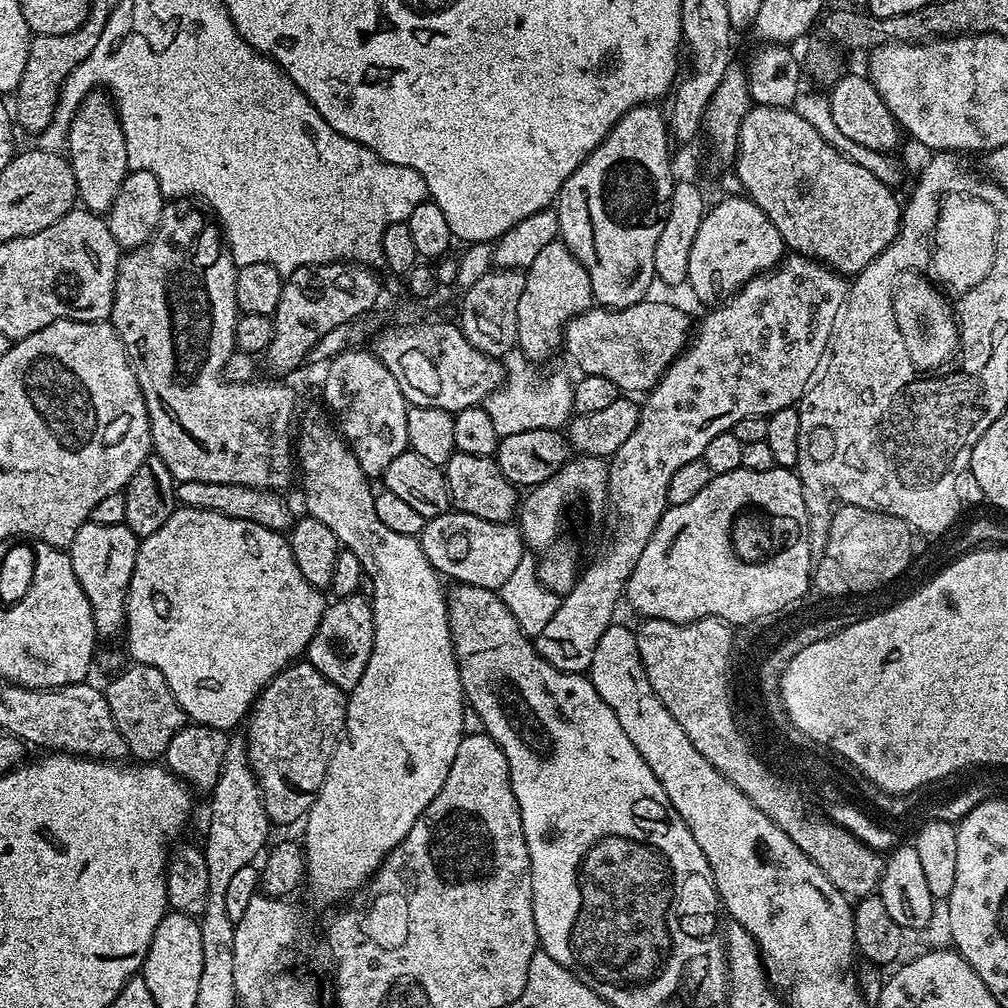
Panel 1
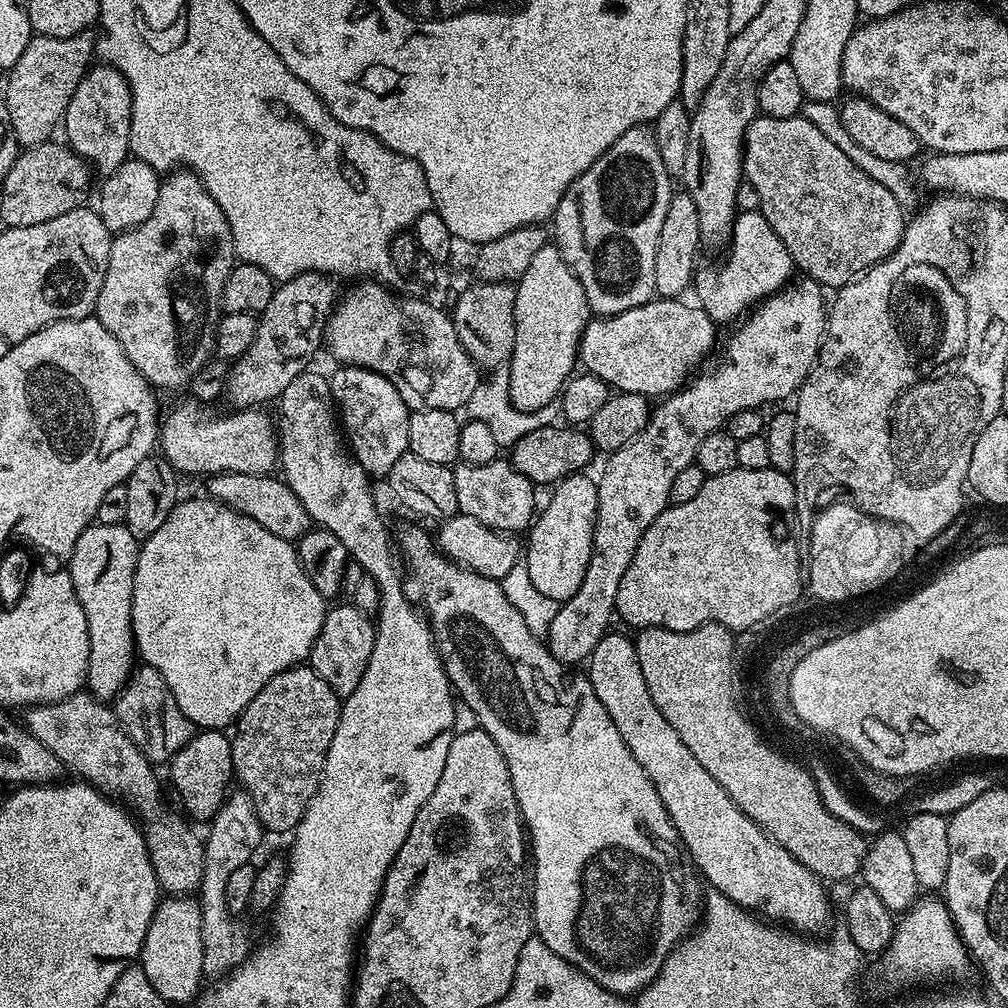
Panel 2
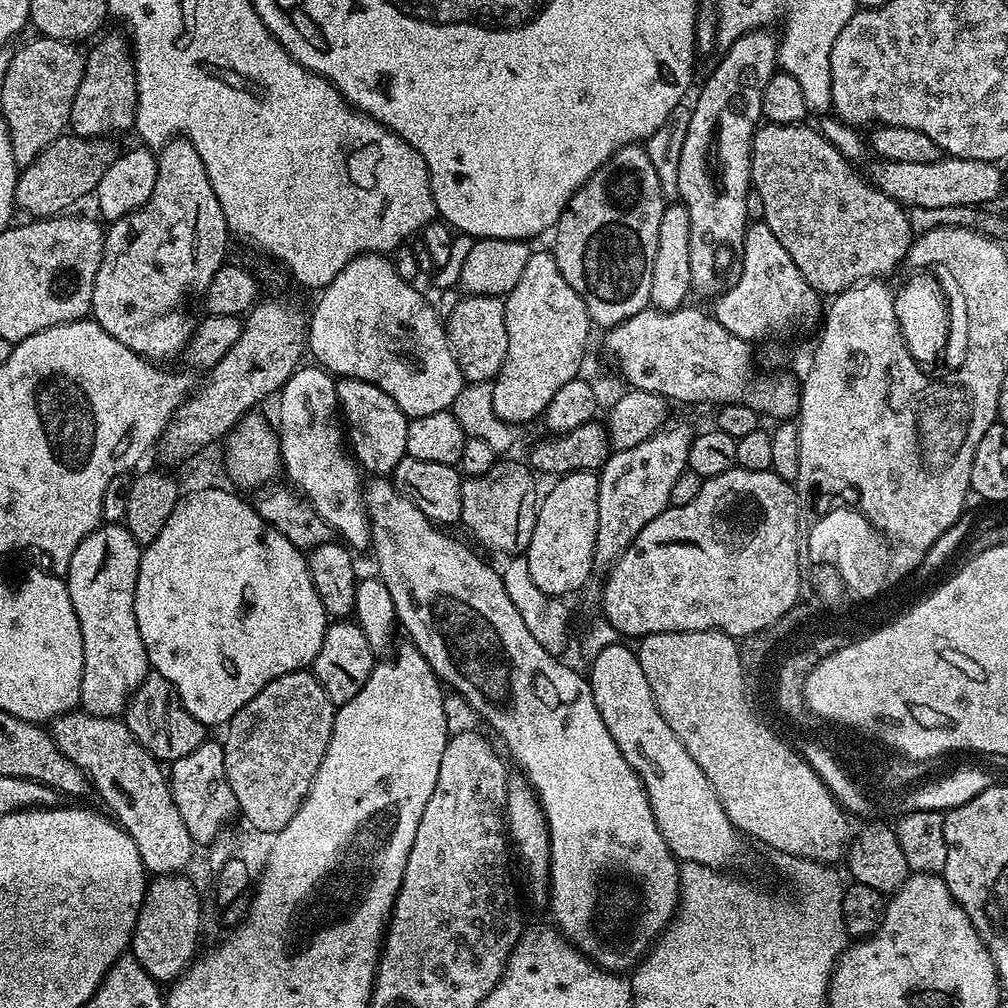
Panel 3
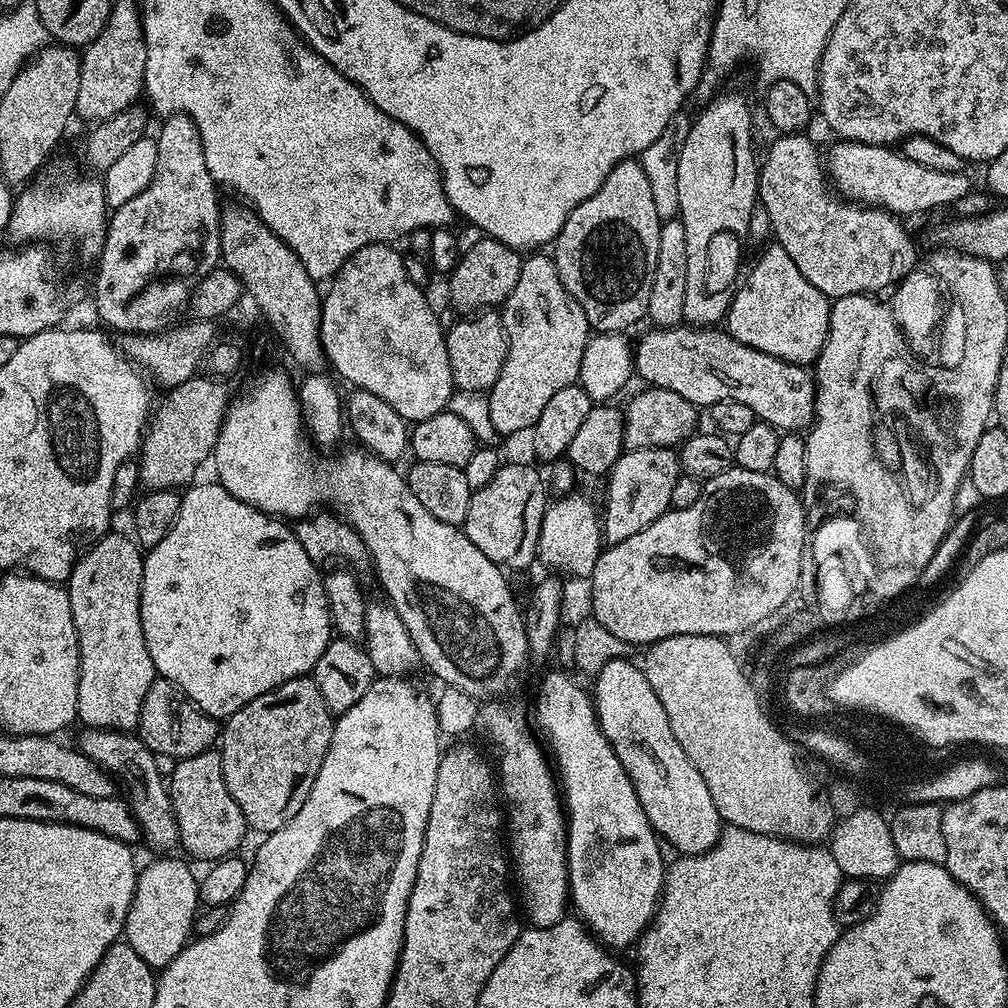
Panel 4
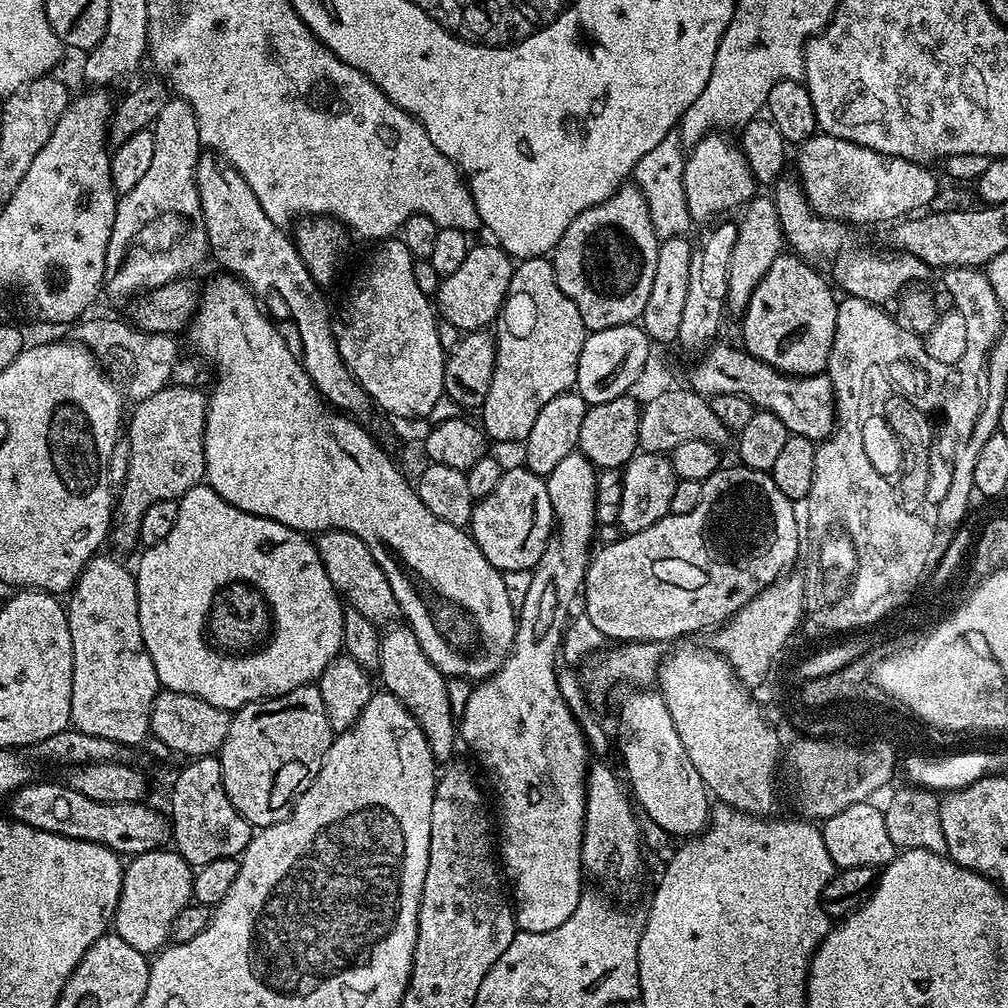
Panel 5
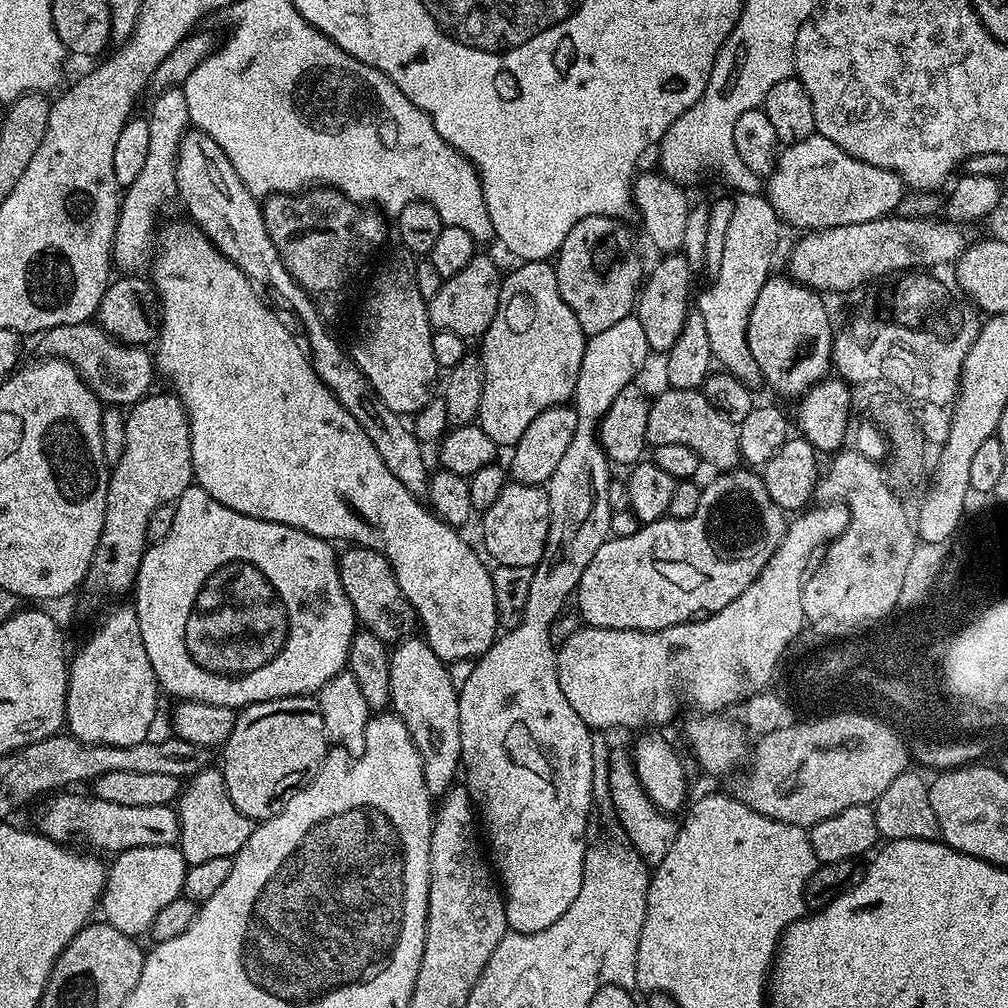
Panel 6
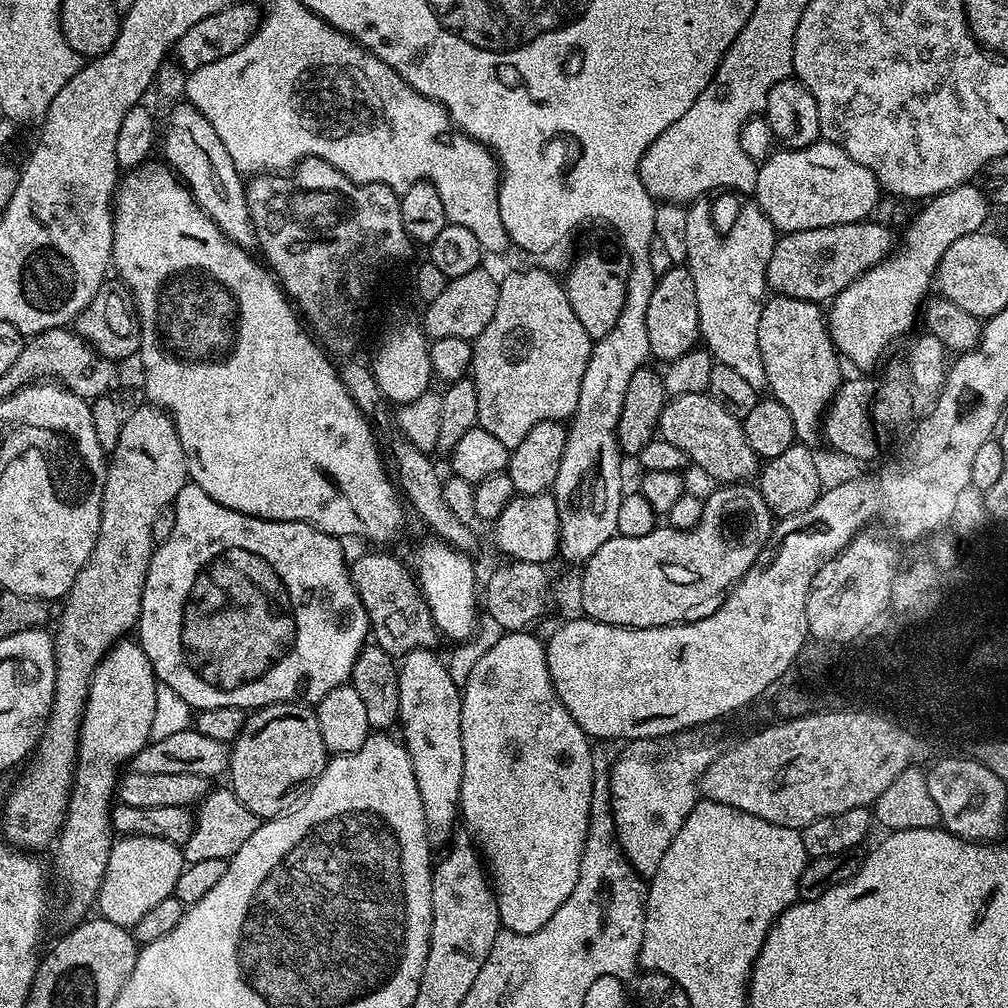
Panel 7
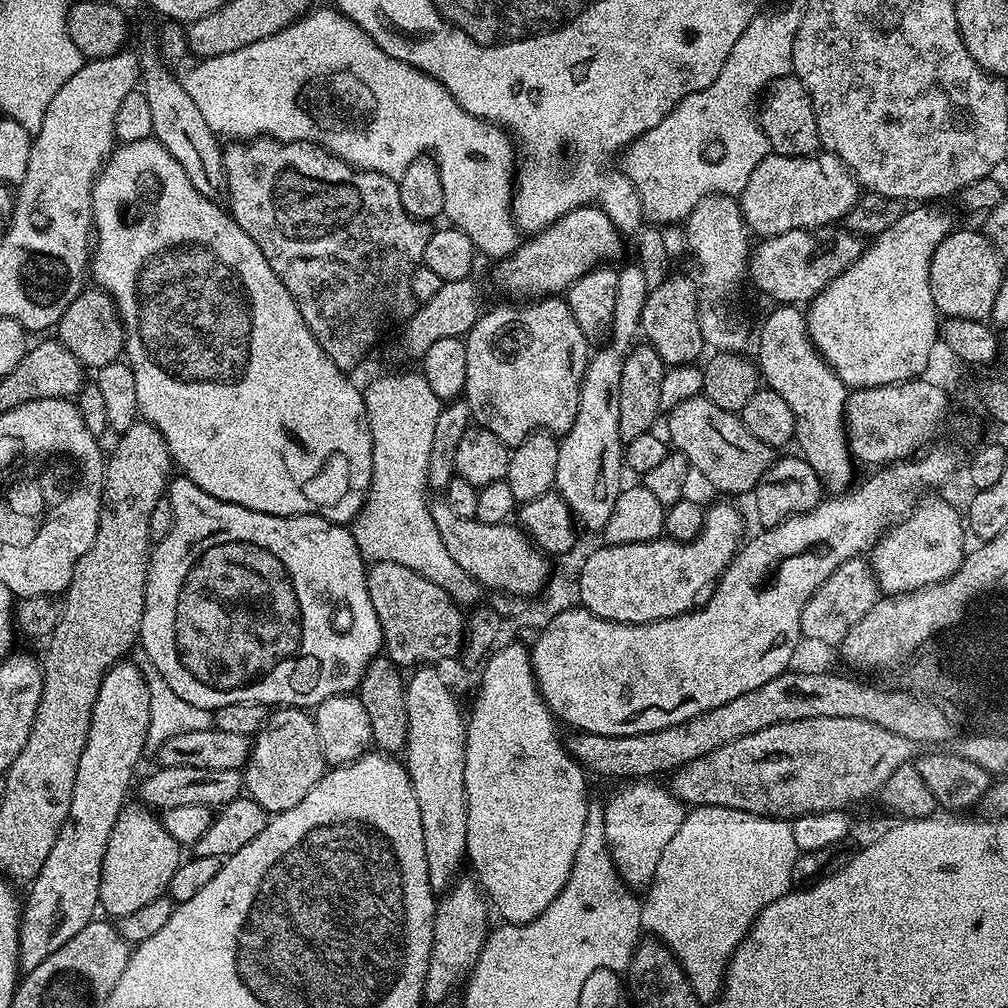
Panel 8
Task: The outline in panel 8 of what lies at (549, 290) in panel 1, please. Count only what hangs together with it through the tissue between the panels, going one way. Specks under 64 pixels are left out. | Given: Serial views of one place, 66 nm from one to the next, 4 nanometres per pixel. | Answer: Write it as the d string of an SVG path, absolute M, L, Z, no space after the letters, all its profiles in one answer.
M559 295L537 299L535 302L528 302L525 308L511 308L508 304L500 304L497 308L492 308L481 314L474 322L474 326L468 331L467 336L463 337L466 348L466 382L462 393L463 399L467 400L472 411L472 420L477 425L490 434L498 434L502 442L509 446L515 446L523 442L531 432L545 431L553 434L563 434L574 426L574 418L578 418L578 402L580 401L580 383L584 381L584 372L588 369L590 359L590 341L582 334L578 322L574 322L574 314L570 314L570 306L567 299Z

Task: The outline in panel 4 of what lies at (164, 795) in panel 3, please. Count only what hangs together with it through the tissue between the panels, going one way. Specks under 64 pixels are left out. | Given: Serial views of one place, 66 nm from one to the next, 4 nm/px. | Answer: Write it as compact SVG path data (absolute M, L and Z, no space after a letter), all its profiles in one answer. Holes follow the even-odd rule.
M85 727L80 736L79 751L85 752L95 764L101 764L107 772L128 791L126 803L132 809L134 818L140 827L140 835L143 843L148 843L153 848L153 853L168 854L180 843L176 815L172 809L172 798L169 785L160 777L160 768L156 753L150 751L144 745L139 735L128 730L114 728L90 728ZM124 783L124 784L123 784Z

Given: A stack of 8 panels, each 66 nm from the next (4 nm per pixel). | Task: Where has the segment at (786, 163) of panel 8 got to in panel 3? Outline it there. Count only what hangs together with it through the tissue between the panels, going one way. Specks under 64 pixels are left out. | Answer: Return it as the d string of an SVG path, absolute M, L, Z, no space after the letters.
M941 158L934 162L883 161L876 172L874 184L897 203L908 208L922 206L982 206L1005 191L1004 176L995 163L986 160Z

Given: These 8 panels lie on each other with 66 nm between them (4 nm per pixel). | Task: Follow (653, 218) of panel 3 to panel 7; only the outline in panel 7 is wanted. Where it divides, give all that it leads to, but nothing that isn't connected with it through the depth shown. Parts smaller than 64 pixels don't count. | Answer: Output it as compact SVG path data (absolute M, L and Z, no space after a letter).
M588 248L572 264L568 277L563 277L564 293L570 298L570 306L582 322L582 330L593 342L600 340L610 330L614 330L614 322L618 322L618 314L622 312L626 298L626 278L629 269L623 259L615 260L607 256L600 248Z

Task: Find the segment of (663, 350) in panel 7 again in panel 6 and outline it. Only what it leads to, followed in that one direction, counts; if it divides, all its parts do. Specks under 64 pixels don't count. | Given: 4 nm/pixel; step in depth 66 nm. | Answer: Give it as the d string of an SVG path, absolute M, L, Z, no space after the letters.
M664 254L656 265L651 265L646 279L638 293L634 315L642 322L642 330L646 330L646 342L653 353L666 354L678 342L678 336L686 326L686 318L690 311L688 299L693 299L692 274L694 268L688 264L683 254Z

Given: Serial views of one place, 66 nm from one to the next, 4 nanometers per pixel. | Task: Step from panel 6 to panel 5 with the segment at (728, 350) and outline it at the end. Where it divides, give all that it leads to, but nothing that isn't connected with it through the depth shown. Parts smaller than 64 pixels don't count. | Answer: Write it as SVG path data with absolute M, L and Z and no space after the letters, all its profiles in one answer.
M758 194L752 198L743 211L744 225L741 226L736 240L732 244L729 260L729 276L727 287L727 309L736 314L743 313L747 308L753 291L758 282L765 276L766 271L773 265L784 250L784 239L778 212L773 199Z

